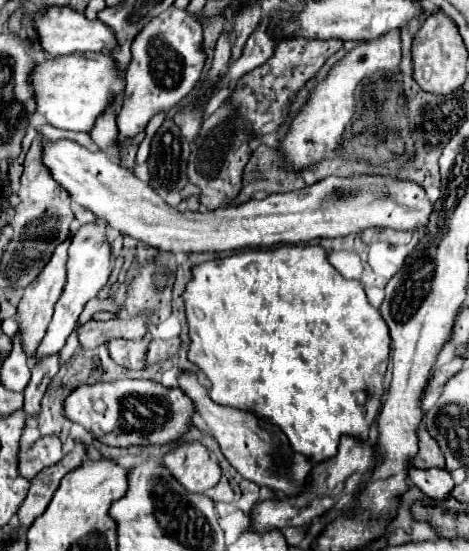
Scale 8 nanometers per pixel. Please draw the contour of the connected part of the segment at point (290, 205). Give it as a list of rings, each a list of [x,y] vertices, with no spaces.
[[[44,140],[42,164],[74,202],[92,210],[124,236],[132,236],[152,248],[172,254],[300,244],[314,238],[356,234],[370,226],[418,230],[420,224],[428,224],[428,216],[432,212],[432,204],[418,184],[384,176],[328,176],[314,186],[288,194],[270,194],[262,200],[250,200],[240,206],[226,206],[210,212],[178,212],[168,206],[148,186],[148,182],[136,178],[134,172],[108,160],[102,152],[92,152],[74,140]]]

